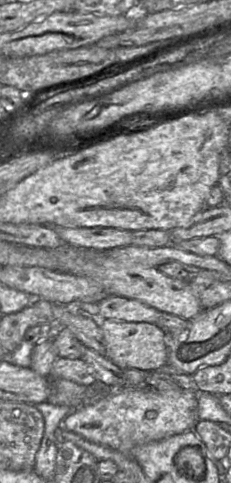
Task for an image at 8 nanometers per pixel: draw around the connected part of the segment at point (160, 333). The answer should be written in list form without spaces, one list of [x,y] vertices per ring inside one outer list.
[[[102,320],[100,328],[106,344],[106,358],[121,370],[139,369],[155,371],[168,364],[168,352],[164,342],[165,331],[147,322]]]

